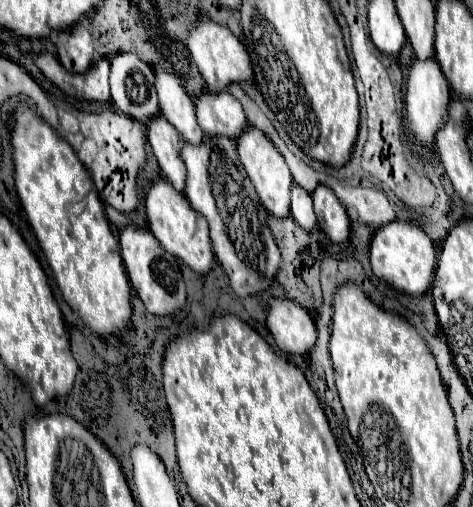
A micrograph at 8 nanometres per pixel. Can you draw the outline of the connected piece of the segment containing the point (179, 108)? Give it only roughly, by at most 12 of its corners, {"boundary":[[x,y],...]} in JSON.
{"boundary":[[154,64],[160,114],[184,140],[200,144],[194,102],[162,64]]}

